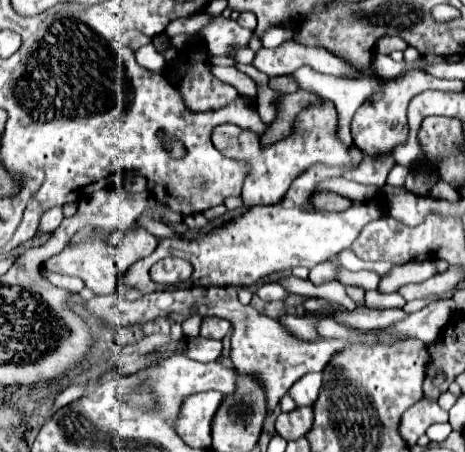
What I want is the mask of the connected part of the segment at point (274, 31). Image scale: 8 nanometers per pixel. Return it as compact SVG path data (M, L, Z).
M282 27L270 28L262 38L262 44L266 48L275 48L281 43L293 39L293 30Z

